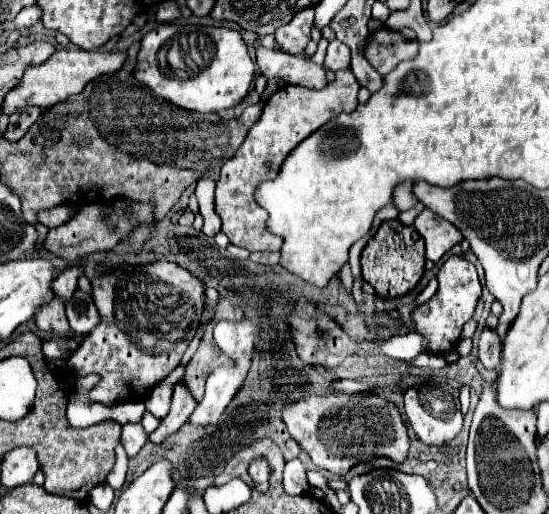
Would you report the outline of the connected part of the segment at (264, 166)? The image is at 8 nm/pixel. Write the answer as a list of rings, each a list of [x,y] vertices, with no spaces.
[[[347,68],[337,72],[337,80],[325,86],[323,90],[309,90],[303,86],[283,86],[267,100],[259,122],[249,130],[237,154],[223,164],[221,178],[217,180],[215,210],[223,220],[223,232],[227,234],[231,244],[241,246],[249,252],[263,252],[263,250],[275,252],[281,248],[283,240],[275,234],[269,234],[269,230],[265,228],[267,212],[255,202],[253,192],[261,182],[277,176],[277,170],[287,158],[287,154],[293,150],[293,146],[305,140],[305,136],[327,124],[337,114],[353,112],[357,108],[357,92],[359,92],[357,78]]]

